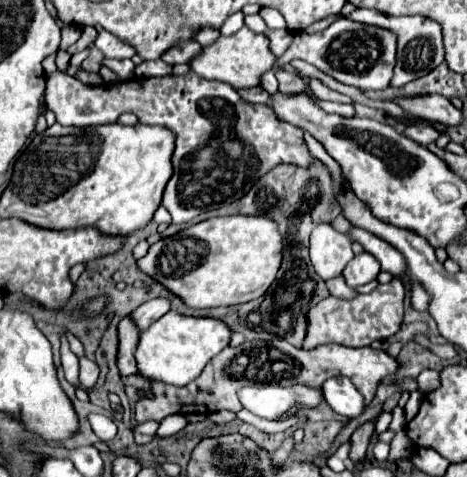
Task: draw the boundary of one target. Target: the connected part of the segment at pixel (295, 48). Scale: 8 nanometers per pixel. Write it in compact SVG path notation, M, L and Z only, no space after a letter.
M339 18L339 22L333 22L323 32L315 32L315 34L297 32L293 44L277 58L277 69L280 70L283 65L290 63L291 58L301 58L343 84L357 86L363 90L383 90L389 86L389 80L393 76L395 36L377 26L367 26L367 24L351 22L349 18Z

